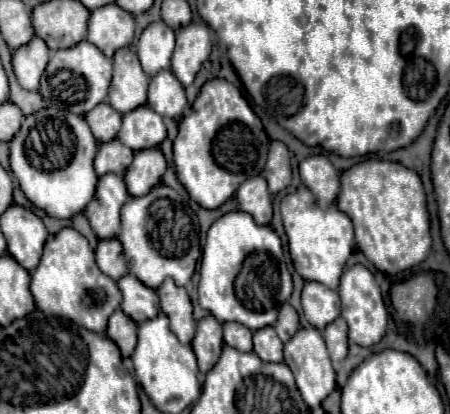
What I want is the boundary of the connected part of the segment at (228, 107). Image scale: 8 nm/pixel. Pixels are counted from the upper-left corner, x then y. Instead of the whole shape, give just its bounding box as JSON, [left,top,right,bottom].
[174,78,268,210]

